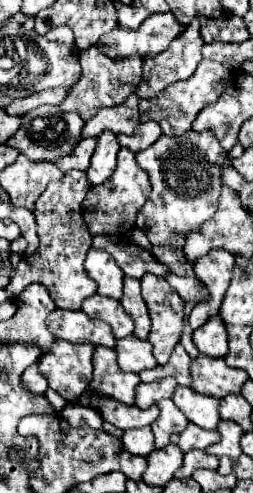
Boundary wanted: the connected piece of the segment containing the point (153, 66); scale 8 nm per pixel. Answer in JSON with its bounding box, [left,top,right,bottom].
[135,18,203,98]

